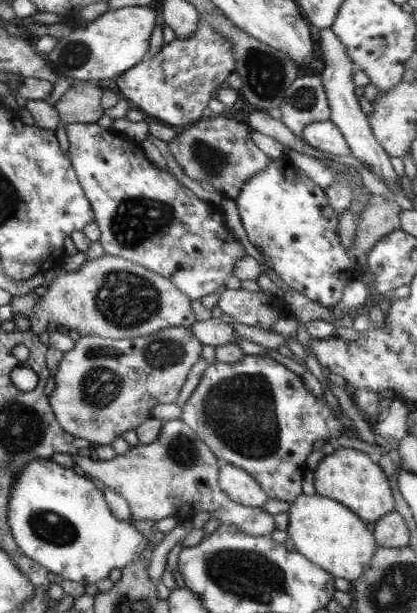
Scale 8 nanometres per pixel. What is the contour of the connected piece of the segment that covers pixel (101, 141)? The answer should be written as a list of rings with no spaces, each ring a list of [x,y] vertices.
[[[71,123],[67,124],[67,135],[70,143],[69,156],[72,161],[76,176],[83,188],[85,197],[90,201],[92,210],[94,211],[94,222],[99,226],[100,238],[99,243],[103,246],[104,253],[115,257],[123,257],[127,261],[132,261],[135,264],[145,267],[149,271],[160,274],[163,278],[170,280],[189,300],[197,301],[203,297],[215,293],[217,288],[225,286],[227,279],[234,275],[235,262],[242,258],[243,254],[247,254],[233,236],[229,232],[225,221],[223,212],[219,206],[211,202],[200,199],[189,188],[184,186],[179,180],[171,176],[169,172],[158,168],[151,160],[149,160],[143,153],[143,148],[140,143],[134,140],[129,140],[119,137],[114,131],[108,128],[101,127],[99,124],[93,123]]]

